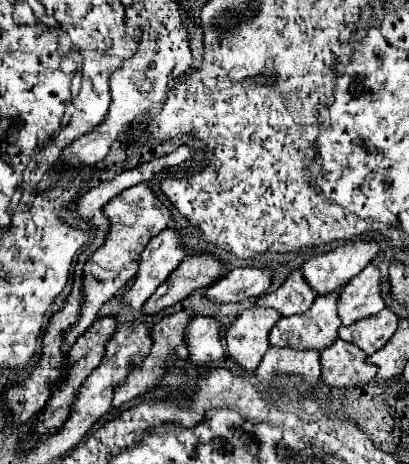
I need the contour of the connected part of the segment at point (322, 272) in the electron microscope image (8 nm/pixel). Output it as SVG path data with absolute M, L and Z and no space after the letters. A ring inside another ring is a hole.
M374 238L346 242L324 254L316 254L304 262L302 274L318 292L326 294L348 284L368 262L380 254L380 242Z

